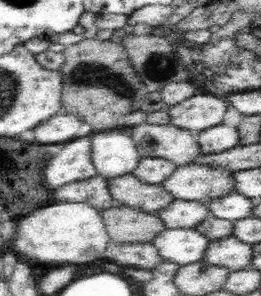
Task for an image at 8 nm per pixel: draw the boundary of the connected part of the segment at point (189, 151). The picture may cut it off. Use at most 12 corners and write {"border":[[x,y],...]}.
{"border":[[145,122],[132,130],[142,158],[181,167],[203,156],[197,131]]}

